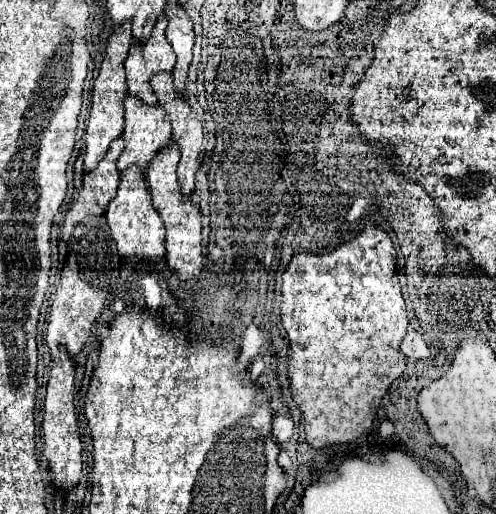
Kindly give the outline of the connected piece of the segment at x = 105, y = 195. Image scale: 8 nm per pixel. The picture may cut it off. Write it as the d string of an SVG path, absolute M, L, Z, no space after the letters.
M114 139L110 143L110 149L108 149L106 157L98 163L98 167L84 175L82 191L80 191L76 203L70 207L70 211L64 217L63 241L70 241L72 231L84 217L90 217L90 215L100 217L100 215L106 213L106 207L108 207L108 203L112 201L112 197L114 197L114 193L118 189L120 173L116 169L116 159L120 157L122 149L124 149L124 141Z

